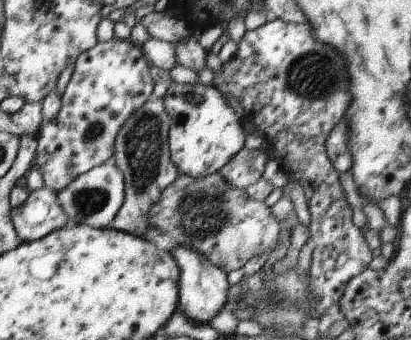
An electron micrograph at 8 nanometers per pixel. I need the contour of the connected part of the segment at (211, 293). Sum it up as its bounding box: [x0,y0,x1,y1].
[171,246,230,323]

